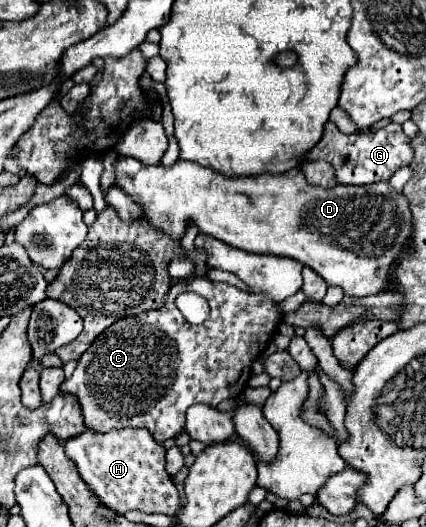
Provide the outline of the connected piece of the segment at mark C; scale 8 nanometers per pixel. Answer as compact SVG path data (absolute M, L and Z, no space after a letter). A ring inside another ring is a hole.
M197 277L197 281L193 279L187 285L175 283L163 309L147 311L137 317L123 317L105 329L105 333L101 333L101 337L97 337L97 341L81 355L73 377L63 381L61 391L73 393L81 399L87 427L99 429L101 433L119 427L145 427L153 433L157 443L163 443L165 439L177 437L183 431L185 411L191 405L205 403L209 407L217 407L221 401L235 399L245 391L251 379L251 363L265 351L273 331L279 327L279 317L281 313L277 305L265 301L265 297L239 291L227 283L215 283L205 277ZM187 291L207 299L211 315L205 323L191 325L177 309L175 299Z

